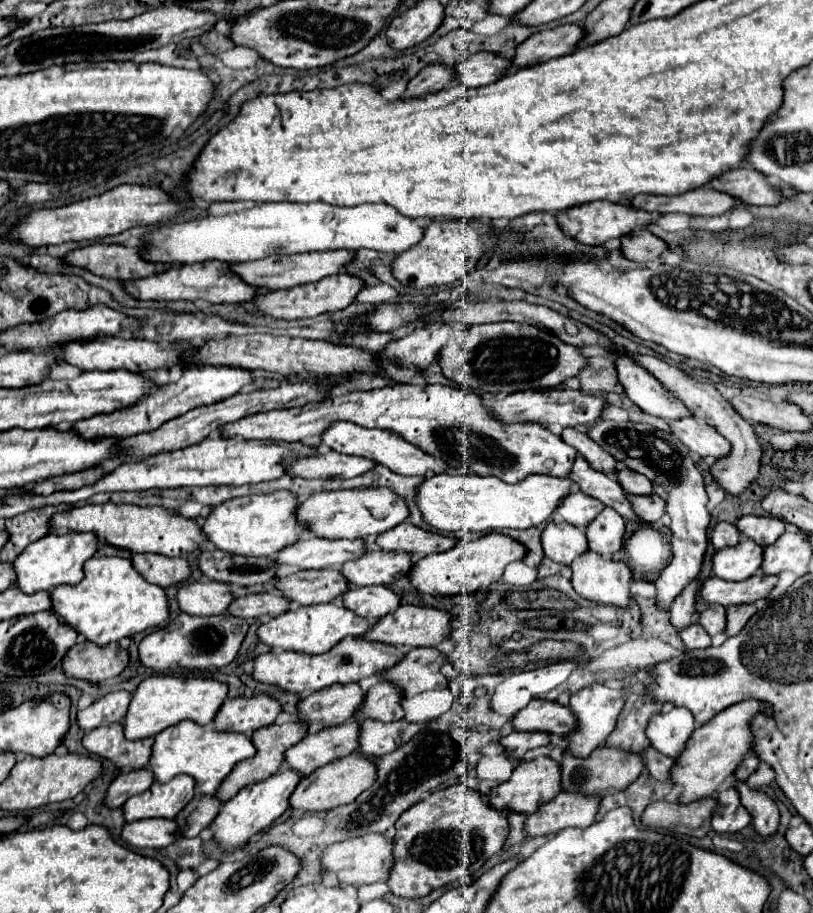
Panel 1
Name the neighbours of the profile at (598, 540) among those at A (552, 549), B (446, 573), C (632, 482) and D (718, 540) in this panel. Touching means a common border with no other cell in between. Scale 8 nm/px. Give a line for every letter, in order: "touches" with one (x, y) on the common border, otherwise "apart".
A: touches (586, 538)
B: apart
C: apart
D: apart

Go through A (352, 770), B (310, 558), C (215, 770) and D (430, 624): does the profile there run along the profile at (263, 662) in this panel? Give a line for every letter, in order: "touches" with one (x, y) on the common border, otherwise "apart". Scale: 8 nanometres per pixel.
A: apart
B: apart
C: apart
D: touches (382, 642)

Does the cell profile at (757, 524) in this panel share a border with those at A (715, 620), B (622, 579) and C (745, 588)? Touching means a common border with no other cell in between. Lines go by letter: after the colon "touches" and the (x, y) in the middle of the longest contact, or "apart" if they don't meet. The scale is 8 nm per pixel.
A: apart
B: apart
C: apart

